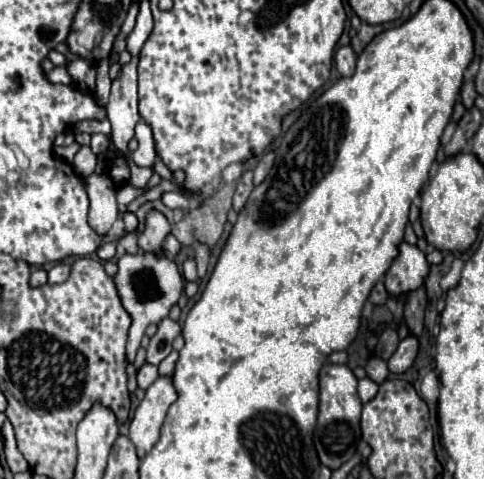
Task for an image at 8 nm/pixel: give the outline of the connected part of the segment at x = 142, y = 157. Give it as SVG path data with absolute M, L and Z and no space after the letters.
M140 121L135 127L134 137L138 141L138 147L131 154L133 163L137 167L151 167L157 157L151 127L144 121Z

